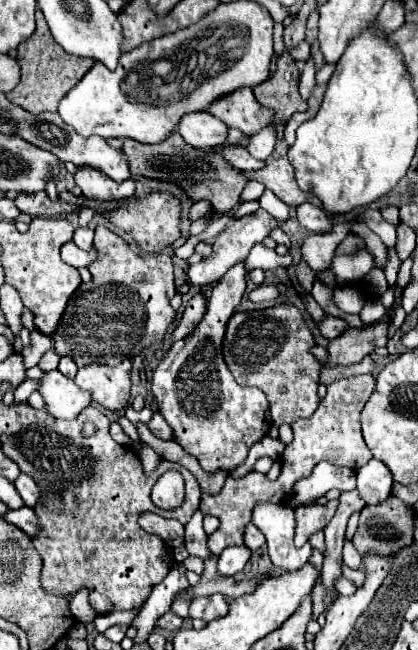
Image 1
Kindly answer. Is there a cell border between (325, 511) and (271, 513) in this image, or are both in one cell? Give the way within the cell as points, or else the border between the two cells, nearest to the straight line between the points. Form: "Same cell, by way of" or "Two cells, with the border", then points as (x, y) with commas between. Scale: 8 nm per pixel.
Two cells, with the border (295, 509), (296, 530), (294, 541), (296, 542), (296, 545), (298, 545), (298, 547), (303, 547), (306, 543), (308, 543)

